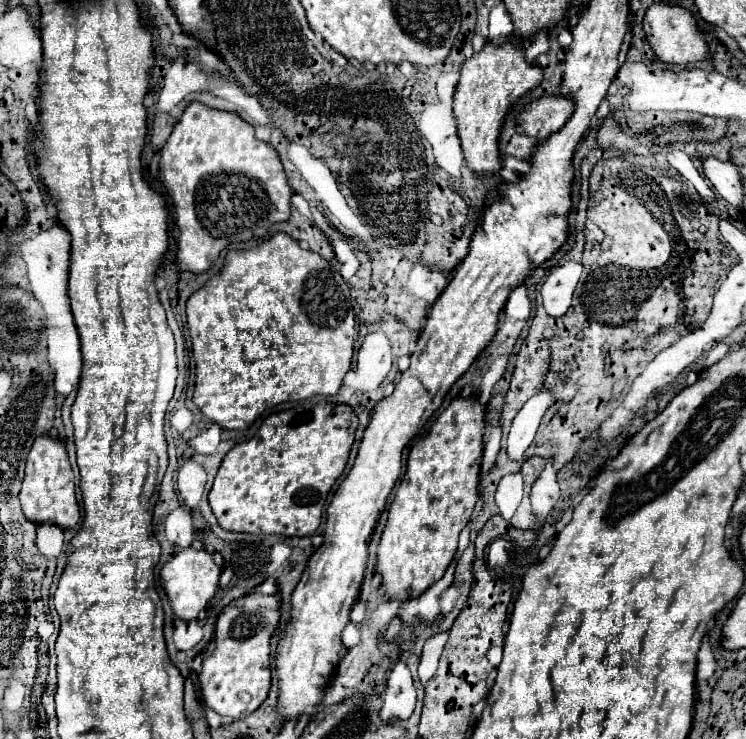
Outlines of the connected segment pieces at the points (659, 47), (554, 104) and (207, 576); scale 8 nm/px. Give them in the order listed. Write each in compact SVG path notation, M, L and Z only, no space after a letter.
M652 5L644 15L644 33L648 37L650 47L658 55L658 59L666 65L686 67L696 65L698 61L710 59L710 49L706 43L706 33L694 23L690 11L678 5Z
M544 95L532 101L524 113L520 113L518 123L528 137L544 141L552 133L558 133L572 113L574 113L574 101L570 97Z
M182 549L178 551L162 569L160 569L160 583L168 595L168 601L172 605L172 611L176 617L190 621L196 619L200 609L208 605L208 601L214 597L218 589L218 577L220 577L220 567L212 561L212 555L206 553L204 549Z

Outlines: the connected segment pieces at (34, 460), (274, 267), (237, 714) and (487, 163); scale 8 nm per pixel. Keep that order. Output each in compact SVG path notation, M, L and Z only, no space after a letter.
M50 435L36 437L30 455L26 459L26 475L18 495L24 515L28 521L42 525L60 525L62 529L72 529L80 521L80 509L74 493L74 473L68 461L68 453L60 441L54 441Z
M276 233L270 241L254 247L254 249L244 249L244 251L230 251L226 255L226 263L218 275L214 275L202 289L198 289L186 305L186 315L188 315L188 329L192 337L192 354L196 361L196 387L192 400L196 407L202 411L204 417L210 421L218 423L224 429L238 429L244 431L248 429L264 411L278 407L282 403L290 401L304 401L314 395L336 395L344 375L350 371L352 355L354 355L354 343L358 339L358 329L356 329L356 315L350 303L350 287L342 279L342 275L328 263L324 257L320 257L314 251L304 251L292 237L286 233Z
M256 591L232 601L228 607L224 607L222 615L216 623L216 633L210 643L210 649L204 655L202 671L198 675L200 689L204 703L214 709L222 717L230 719L244 719L250 713L254 713L270 691L270 637L278 625L280 619L280 601L276 595L260 595Z
M510 41L500 47L484 45L480 53L474 53L462 65L462 77L454 93L454 117L458 137L462 143L464 161L474 173L494 175L496 171L500 171L502 157L498 141L504 119L512 109L512 105L540 83L542 83L542 69L532 63L526 63L524 51Z

